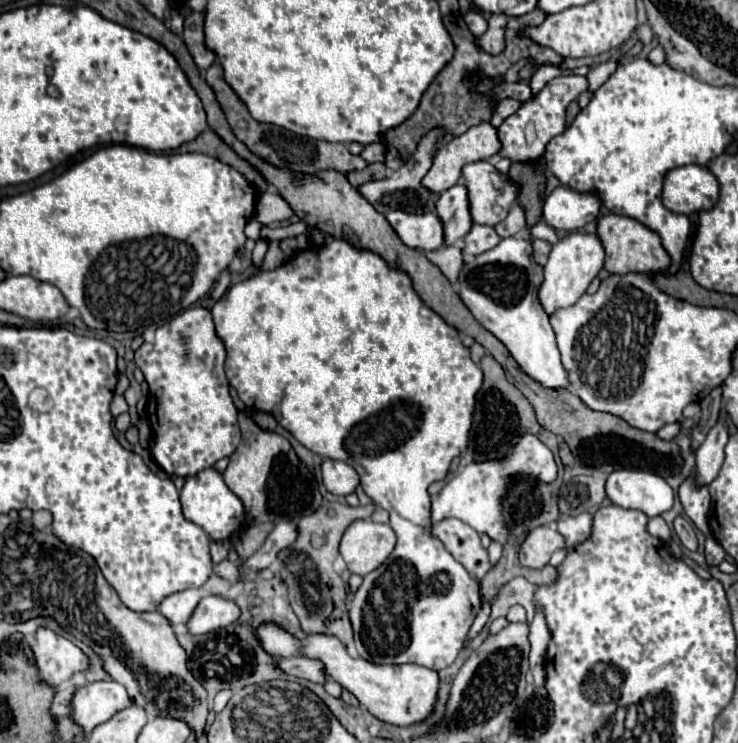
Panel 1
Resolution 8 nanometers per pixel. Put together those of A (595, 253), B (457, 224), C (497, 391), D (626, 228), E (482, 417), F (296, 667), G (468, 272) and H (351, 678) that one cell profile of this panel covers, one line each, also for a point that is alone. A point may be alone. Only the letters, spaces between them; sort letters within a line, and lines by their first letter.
A
B
C E
D
F
G
H

